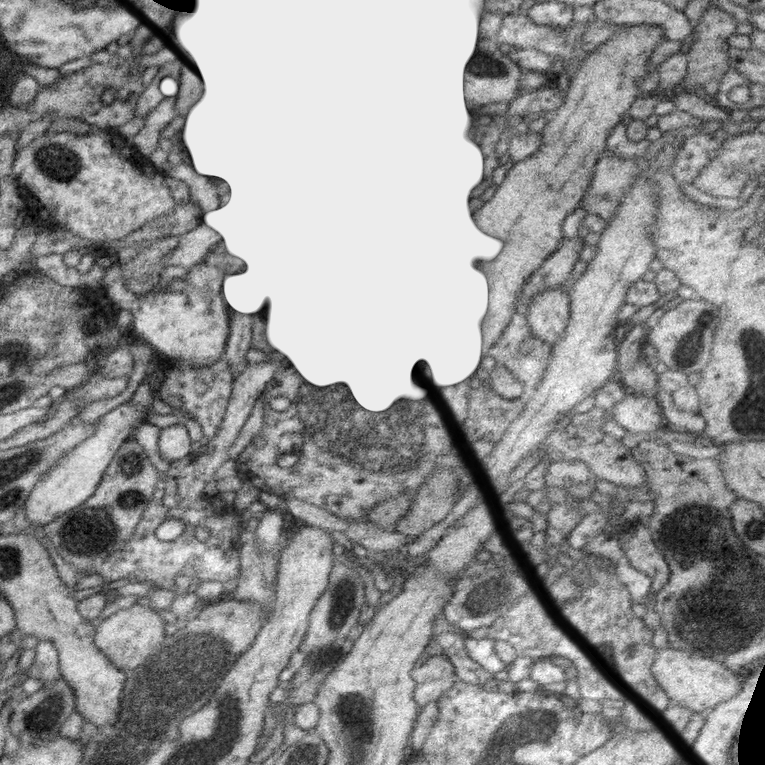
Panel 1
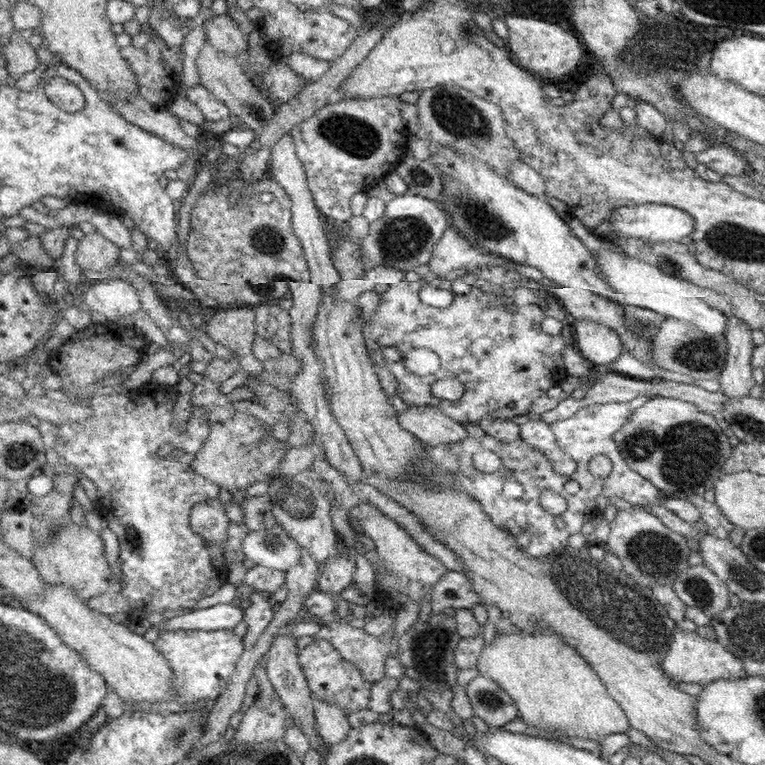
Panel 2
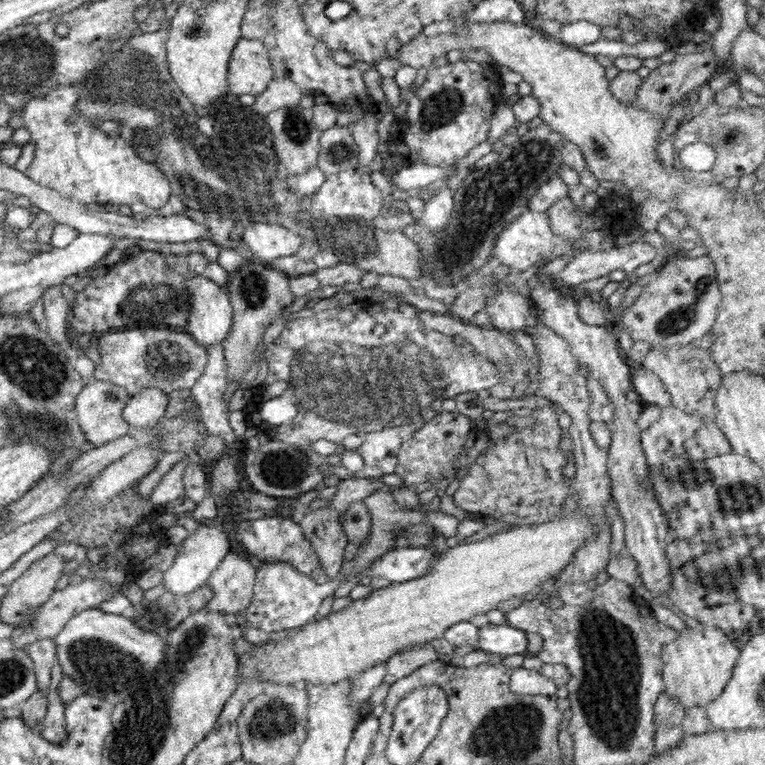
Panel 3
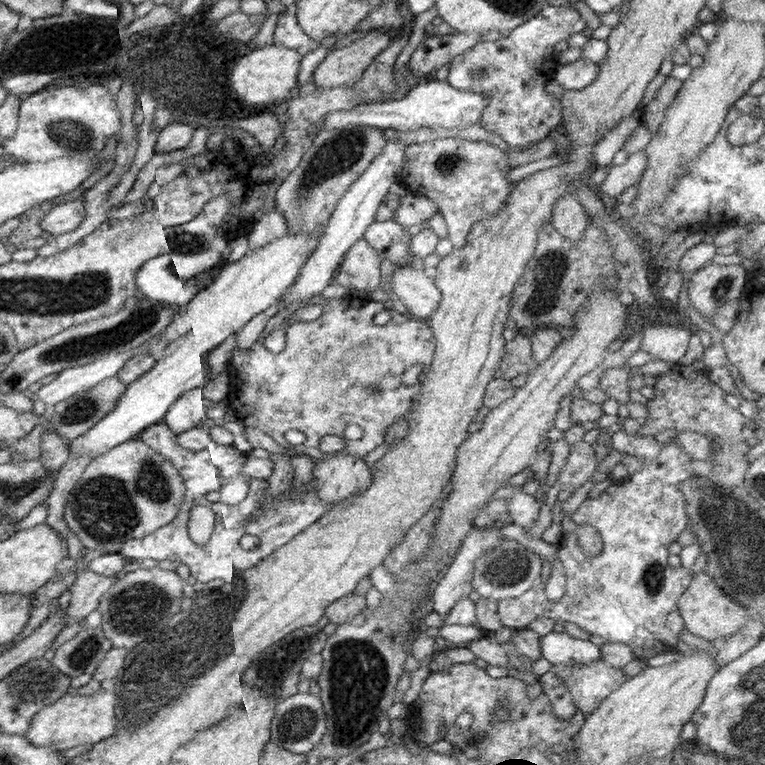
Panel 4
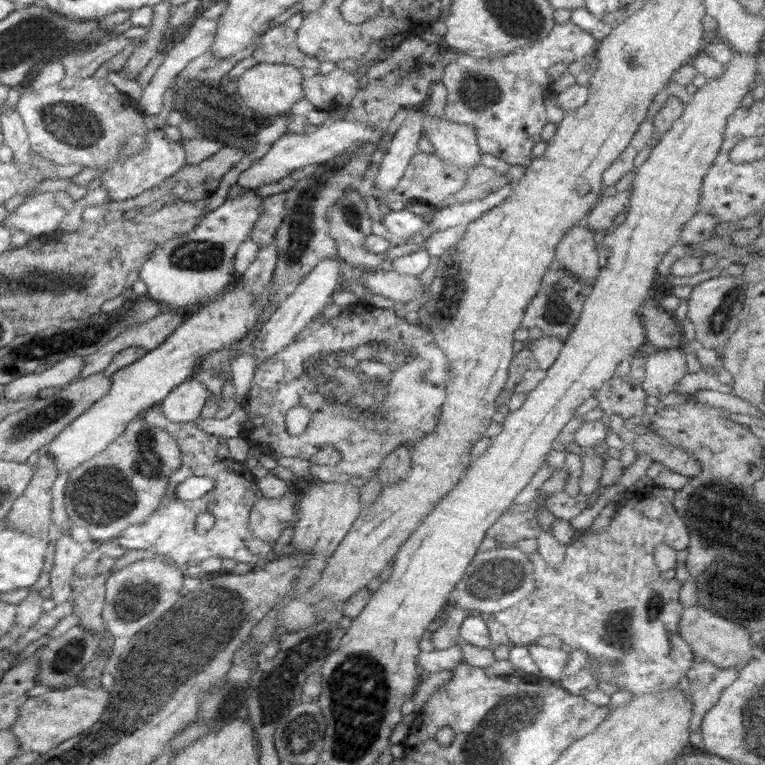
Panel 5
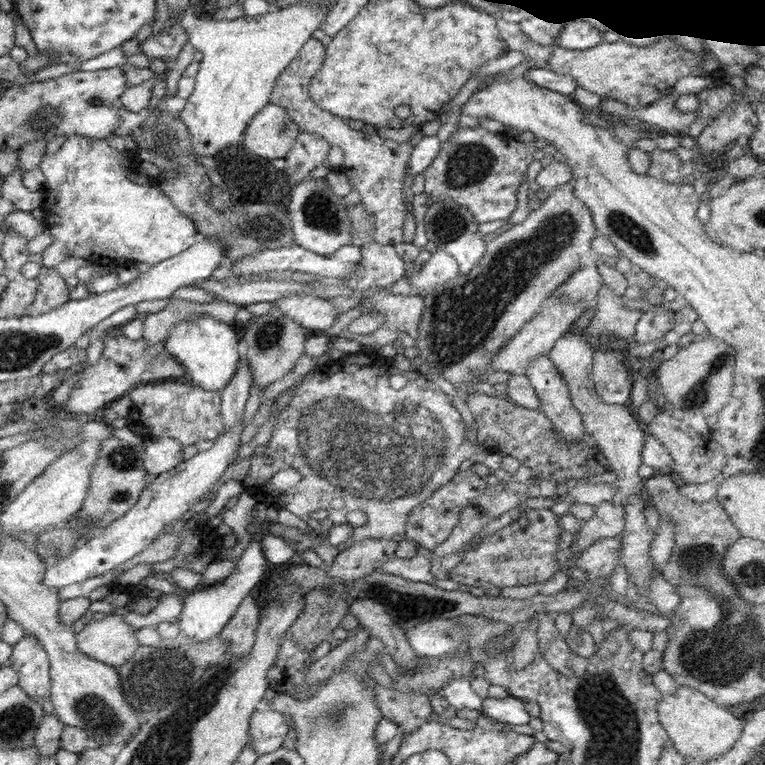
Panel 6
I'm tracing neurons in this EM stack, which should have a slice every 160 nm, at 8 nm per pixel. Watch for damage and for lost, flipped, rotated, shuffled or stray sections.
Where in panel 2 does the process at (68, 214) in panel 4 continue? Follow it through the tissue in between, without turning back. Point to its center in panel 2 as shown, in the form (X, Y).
(722, 160)

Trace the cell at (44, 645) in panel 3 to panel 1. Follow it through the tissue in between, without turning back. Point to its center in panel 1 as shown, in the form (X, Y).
(46, 669)

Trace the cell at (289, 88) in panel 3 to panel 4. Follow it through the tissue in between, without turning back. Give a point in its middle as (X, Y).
(343, 66)

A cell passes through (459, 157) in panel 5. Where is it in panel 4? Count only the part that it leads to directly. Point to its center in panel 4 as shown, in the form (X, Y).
(431, 104)

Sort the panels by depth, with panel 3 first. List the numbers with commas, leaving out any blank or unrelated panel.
3, 6, 1, 5, 4, 2

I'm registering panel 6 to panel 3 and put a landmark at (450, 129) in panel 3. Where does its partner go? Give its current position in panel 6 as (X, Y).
(472, 199)

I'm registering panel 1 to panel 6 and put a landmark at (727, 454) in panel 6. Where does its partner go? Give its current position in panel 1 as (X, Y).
(718, 415)

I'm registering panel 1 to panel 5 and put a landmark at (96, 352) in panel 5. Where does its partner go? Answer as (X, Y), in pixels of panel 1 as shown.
(82, 389)

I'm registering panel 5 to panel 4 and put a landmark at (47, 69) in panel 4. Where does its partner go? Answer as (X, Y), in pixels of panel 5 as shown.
(45, 56)

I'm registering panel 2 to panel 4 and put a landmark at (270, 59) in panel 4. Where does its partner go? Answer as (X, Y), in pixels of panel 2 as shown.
(542, 34)

